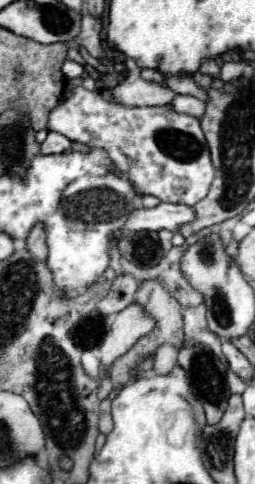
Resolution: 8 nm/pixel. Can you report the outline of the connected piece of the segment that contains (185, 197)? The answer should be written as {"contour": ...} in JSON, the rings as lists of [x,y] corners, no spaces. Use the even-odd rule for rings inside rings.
{"contour":[[[77,85],[65,103],[51,111],[47,129],[65,135],[71,141],[79,141],[89,149],[105,149],[111,159],[113,173],[125,177],[137,195],[155,195],[165,203],[195,205],[209,193],[215,171],[209,159],[203,131],[199,127],[199,119],[189,117],[187,113],[177,113],[175,109],[169,109],[169,105],[129,109],[127,105],[117,105],[117,101],[109,101],[109,89],[87,91]]]}

